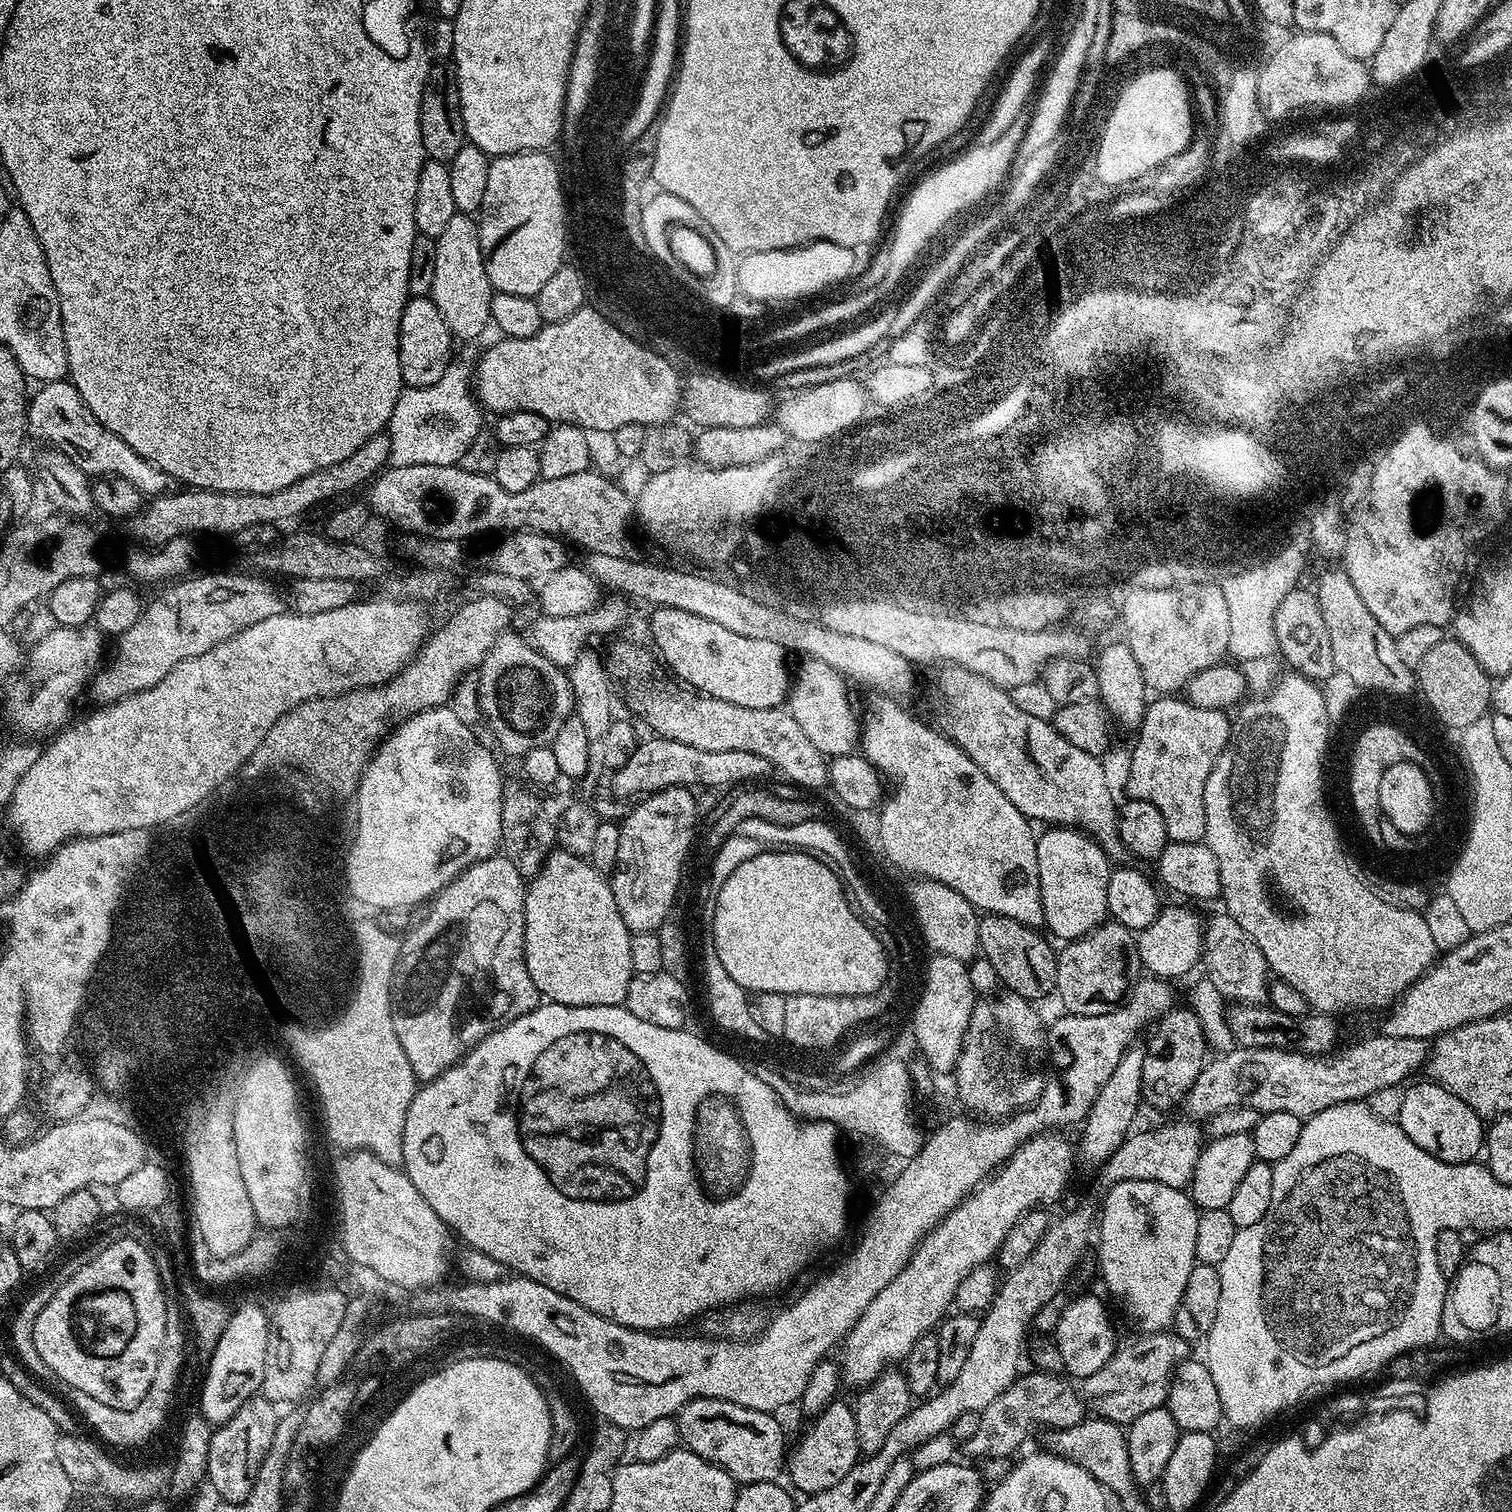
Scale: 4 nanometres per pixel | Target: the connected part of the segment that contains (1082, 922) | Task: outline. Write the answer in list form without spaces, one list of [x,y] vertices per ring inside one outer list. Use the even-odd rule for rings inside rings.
[[[1052,826],[1048,832],[1039,833],[1036,842],[1038,866],[1040,867],[1040,889],[1042,890],[1042,906],[1044,907],[1044,922],[1047,931],[1061,936],[1061,941],[1079,940],[1087,932],[1093,932],[1100,924],[1105,923],[1108,916],[1106,902],[1106,886],[1110,875],[1110,858],[1108,854],[1092,839],[1091,836],[1067,826]]]

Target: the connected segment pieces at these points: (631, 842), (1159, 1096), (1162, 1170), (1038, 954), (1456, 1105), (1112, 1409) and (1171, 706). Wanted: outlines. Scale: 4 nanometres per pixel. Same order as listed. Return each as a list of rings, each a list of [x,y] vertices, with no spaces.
[[[684,786],[645,795],[637,804],[640,805],[620,824],[618,858],[610,876],[618,914],[632,934],[656,932],[670,913],[673,889],[678,888],[677,873],[686,868],[684,859],[698,822],[696,797]]]
[[[1174,1006],[1166,1015],[1160,1017],[1156,1033],[1152,1036],[1152,1041],[1147,1041],[1144,1061],[1142,1062],[1142,1082],[1140,1083],[1140,1094],[1145,1105],[1152,1108],[1172,1108],[1181,1103],[1194,1086],[1195,1079],[1206,1065],[1206,1041],[1202,1022],[1197,1018],[1195,1011],[1191,1007]]]
[[[1190,1120],[1164,1126],[1154,1132],[1146,1130],[1125,1137],[1118,1150],[1101,1165],[1099,1176],[1092,1184],[1092,1196],[1096,1202],[1103,1201],[1109,1190],[1122,1181],[1156,1181],[1171,1188],[1185,1189],[1192,1181],[1194,1166],[1201,1156],[1204,1137],[1197,1123]]]
[[[988,914],[979,921],[980,952],[989,960],[996,971],[997,981],[1007,991],[1018,994],[1029,1002],[1044,1000],[1056,990],[1057,953],[1040,937],[1041,933],[1035,928],[1028,928],[1014,918],[1006,918],[995,914]]]
[[[1425,1082],[1416,1084],[1404,1096],[1400,1104],[1398,1123],[1413,1142],[1430,1155],[1448,1164],[1467,1164],[1481,1155],[1486,1144],[1486,1128],[1482,1118],[1462,1098],[1450,1094],[1441,1084]]]
[[[1172,1330],[1148,1334],[1145,1337],[1145,1340],[1136,1340],[1125,1348],[1124,1345],[1117,1347],[1106,1366],[1102,1366],[1102,1370],[1083,1377],[1083,1399],[1087,1407],[1091,1411],[1093,1408],[1092,1412],[1100,1419],[1127,1426],[1142,1418],[1142,1414],[1165,1407],[1172,1373],[1189,1359],[1190,1344]]]
[[[1168,694],[1149,703],[1144,709],[1144,720],[1135,733],[1136,745],[1132,748],[1132,761],[1128,764],[1128,793],[1133,800],[1145,800],[1162,813],[1166,822],[1169,841],[1200,842],[1205,839],[1206,810],[1204,809],[1204,791],[1210,778],[1210,770],[1214,770],[1216,760],[1228,745],[1230,720],[1224,712],[1206,710],[1202,706],[1194,706],[1186,698],[1177,698]]]

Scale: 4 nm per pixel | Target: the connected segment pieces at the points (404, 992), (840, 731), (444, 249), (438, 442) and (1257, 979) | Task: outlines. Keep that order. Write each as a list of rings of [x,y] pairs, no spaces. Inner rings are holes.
[[[503,854],[492,856],[489,860],[478,860],[464,872],[461,872],[439,896],[435,897],[437,905],[430,911],[420,926],[420,931],[412,940],[408,940],[408,948],[404,948],[404,956],[400,956],[400,969],[396,972],[396,1031],[400,1032],[400,1040],[404,1040],[404,1048],[408,1048],[408,1057],[412,1064],[412,1070],[416,1074],[417,1081],[427,1082],[454,1067],[463,1060],[477,1044],[481,1044],[492,1032],[503,1028],[512,1020],[519,1019],[527,1012],[533,1012],[541,1003],[542,997],[536,991],[534,978],[530,978],[530,970],[526,966],[524,957],[524,893],[525,881],[519,870]]]
[[[815,658],[805,659],[800,673],[795,673],[790,695],[786,700],[787,711],[792,713],[794,722],[802,726],[806,738],[818,746],[825,758],[853,755],[855,746],[862,736],[861,721],[856,721],[856,712],[852,709],[852,700],[848,697],[845,677],[835,669]]]
[[[457,214],[450,218],[446,230],[435,237],[435,242],[434,286],[430,299],[438,306],[438,314],[446,318],[446,326],[457,341],[476,340],[490,328],[490,302],[494,291],[486,274],[477,221],[471,215]]]
[[[464,352],[455,357],[448,369],[430,386],[421,388],[405,387],[401,391],[398,402],[394,406],[394,414],[388,421],[386,429],[387,435],[390,436],[390,454],[388,459],[391,467],[406,466],[434,466],[446,467],[448,465],[459,465],[463,461],[464,455],[470,450],[474,438],[485,427],[484,416],[481,405],[478,403],[474,388],[470,381],[474,376],[474,356]]]
[[[1221,914],[1203,925],[1202,968],[1203,966],[1203,975],[1214,982],[1225,1001],[1247,1005],[1263,1005],[1267,1001],[1270,987],[1268,963],[1262,950],[1258,950],[1254,938],[1250,938],[1250,934],[1242,930],[1242,926],[1233,916]]]

